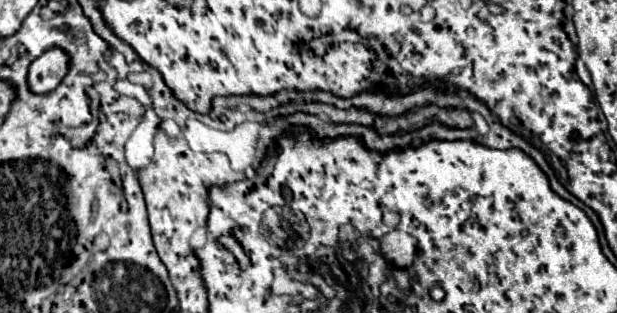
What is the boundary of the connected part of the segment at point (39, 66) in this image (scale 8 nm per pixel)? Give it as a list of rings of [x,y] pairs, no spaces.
[[[50,49],[34,59],[28,67],[28,87],[32,93],[48,93],[58,87],[58,83],[68,73],[70,57],[62,49]]]

